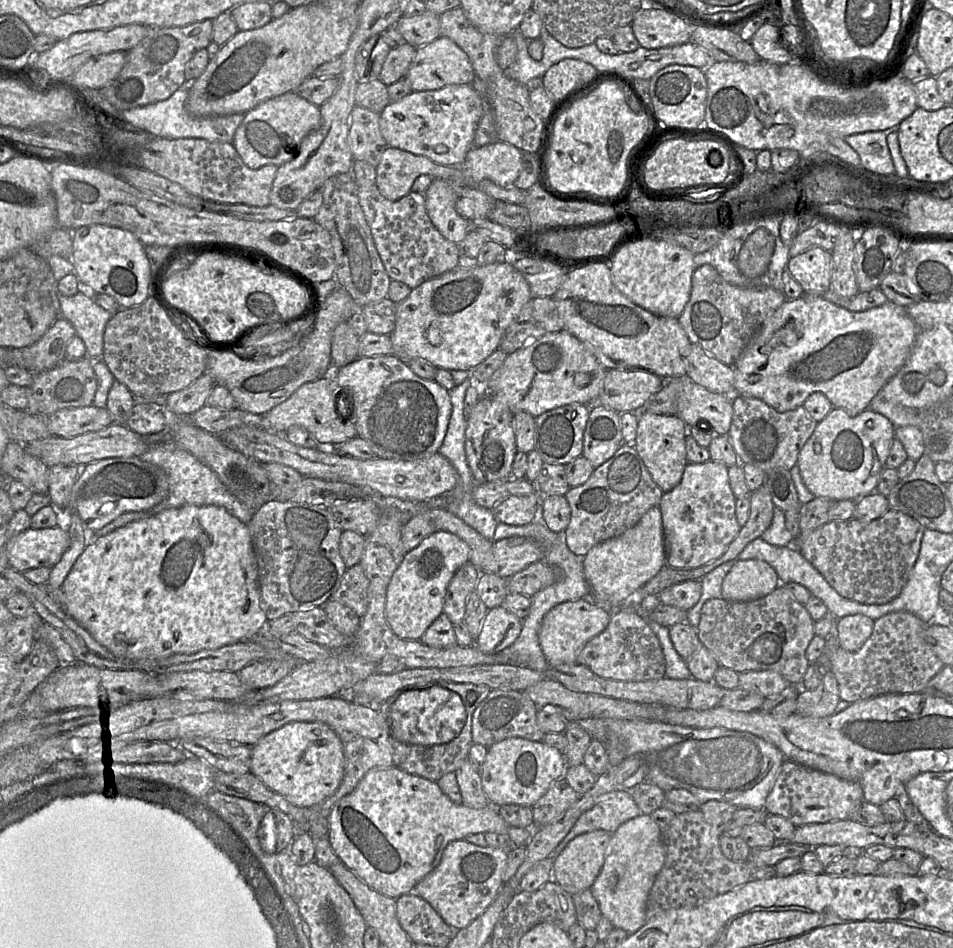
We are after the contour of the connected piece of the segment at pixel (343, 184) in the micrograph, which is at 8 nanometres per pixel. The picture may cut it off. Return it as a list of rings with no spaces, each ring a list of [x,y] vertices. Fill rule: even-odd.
[[[351,172],[335,175],[318,190],[322,192],[323,203],[313,219],[330,234],[336,263],[335,279],[340,287],[348,291],[358,308],[387,298],[391,279],[359,203],[358,186],[353,175]]]

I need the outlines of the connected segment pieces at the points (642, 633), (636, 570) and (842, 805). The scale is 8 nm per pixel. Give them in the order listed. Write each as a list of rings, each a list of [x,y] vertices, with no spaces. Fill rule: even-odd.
[[[618,609],[611,613],[604,631],[590,639],[576,658],[576,663],[588,667],[606,679],[641,682],[665,677],[666,663],[658,637],[650,628],[642,611]]]
[[[654,506],[644,513],[633,527],[616,537],[596,544],[583,556],[583,572],[590,585],[590,599],[610,613],[611,608],[614,609],[621,604],[637,605],[638,598],[635,598],[635,596],[639,592],[639,589],[665,565],[666,555],[662,516],[658,506]]]
[[[785,759],[766,798],[765,810],[768,815],[783,816],[800,827],[810,823],[849,820],[850,812],[863,801],[860,784]]]

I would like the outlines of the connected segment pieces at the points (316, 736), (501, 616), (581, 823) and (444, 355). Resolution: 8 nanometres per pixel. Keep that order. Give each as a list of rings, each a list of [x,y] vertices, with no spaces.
[[[288,723],[250,748],[251,773],[297,807],[317,806],[338,789],[343,779],[345,759],[341,741],[324,723]]]
[[[502,605],[488,609],[474,645],[485,654],[494,654],[512,645],[522,630],[522,620]]]
[[[614,791],[604,795],[590,810],[584,812],[569,833],[548,858],[555,859],[575,837],[604,830],[613,834],[626,821],[643,814],[632,796],[626,791]]]
[[[511,261],[473,268],[457,266],[412,289],[408,297],[396,305],[395,328],[390,334],[394,355],[406,363],[420,358],[437,369],[471,371],[499,349],[506,329],[531,299],[528,282]]]

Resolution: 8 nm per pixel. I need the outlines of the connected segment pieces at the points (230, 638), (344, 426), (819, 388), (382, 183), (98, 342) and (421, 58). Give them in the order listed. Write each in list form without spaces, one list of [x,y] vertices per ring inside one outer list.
[[[186,505],[133,521],[90,543],[61,586],[65,612],[125,663],[194,654],[248,641],[265,623],[247,525],[224,508]]]
[[[326,376],[306,383],[297,389],[286,401],[275,406],[263,416],[263,428],[276,433],[285,433],[291,426],[297,425],[306,429],[319,446],[336,447],[357,437],[356,426],[347,419],[350,411],[343,403],[336,402],[338,394],[345,390],[334,381],[333,376]]]
[[[802,295],[796,299],[787,299],[765,320],[762,327],[755,334],[736,364],[733,366],[735,372],[734,395],[758,398],[778,412],[787,412],[794,410],[799,406],[803,406],[808,396],[812,393],[820,392],[829,399],[833,407],[843,409],[849,416],[854,417],[869,408],[870,401],[873,397],[879,392],[884,384],[902,368],[910,355],[917,333],[918,327],[908,314],[906,307],[897,305],[890,301],[863,312],[855,312],[838,306],[824,299],[820,295]]]
[[[392,147],[383,151],[376,167],[376,186],[385,198],[397,201],[412,191],[414,181],[423,174],[455,186],[466,186],[461,166],[440,165],[427,157]]]
[[[82,292],[73,296],[59,294],[60,317],[68,320],[86,347],[86,355],[91,360],[102,360],[104,330],[114,315],[103,309]]]
[[[439,36],[433,42],[417,48],[403,79],[406,79],[413,91],[438,90],[448,85],[471,84],[475,72],[466,52],[453,40]]]

